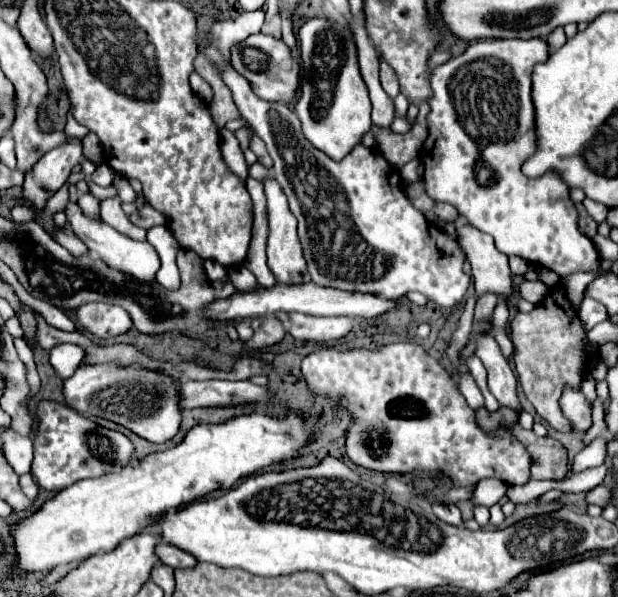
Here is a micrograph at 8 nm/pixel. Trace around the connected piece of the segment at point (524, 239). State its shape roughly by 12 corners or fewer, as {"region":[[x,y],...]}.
{"region":[[546,39],[434,69],[420,161],[498,251],[602,273],[556,171],[530,179]]}

